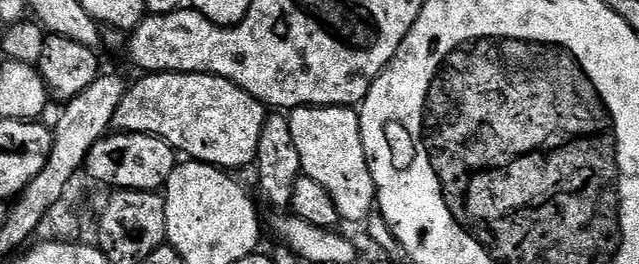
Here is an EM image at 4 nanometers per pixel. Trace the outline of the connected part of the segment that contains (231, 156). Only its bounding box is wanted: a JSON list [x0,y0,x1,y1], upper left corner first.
[112,71,268,169]

